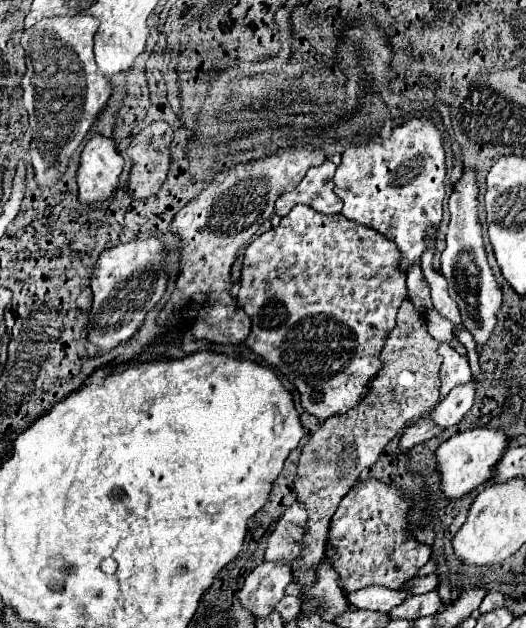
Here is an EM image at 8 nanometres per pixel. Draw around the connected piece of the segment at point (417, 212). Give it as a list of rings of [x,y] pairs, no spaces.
[[[410,118],[404,124],[398,124],[390,130],[388,136],[372,136],[358,146],[346,148],[342,154],[342,164],[334,174],[334,194],[344,202],[342,214],[364,226],[370,226],[396,242],[402,252],[402,268],[406,270],[410,262],[420,260],[424,252],[424,232],[438,226],[442,220],[442,204],[446,196],[444,188],[446,178],[446,156],[440,130],[430,118]]]

